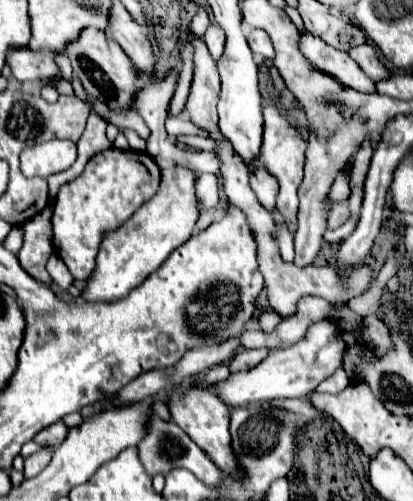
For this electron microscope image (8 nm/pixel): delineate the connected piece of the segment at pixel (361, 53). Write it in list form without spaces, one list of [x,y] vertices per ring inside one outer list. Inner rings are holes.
[[[363,44],[363,46],[351,48],[347,54],[359,64],[359,68],[361,68],[371,80],[379,82],[379,80],[387,80],[387,78],[391,76],[389,70],[387,70],[387,66],[379,60],[375,46],[371,46],[371,44]]]

